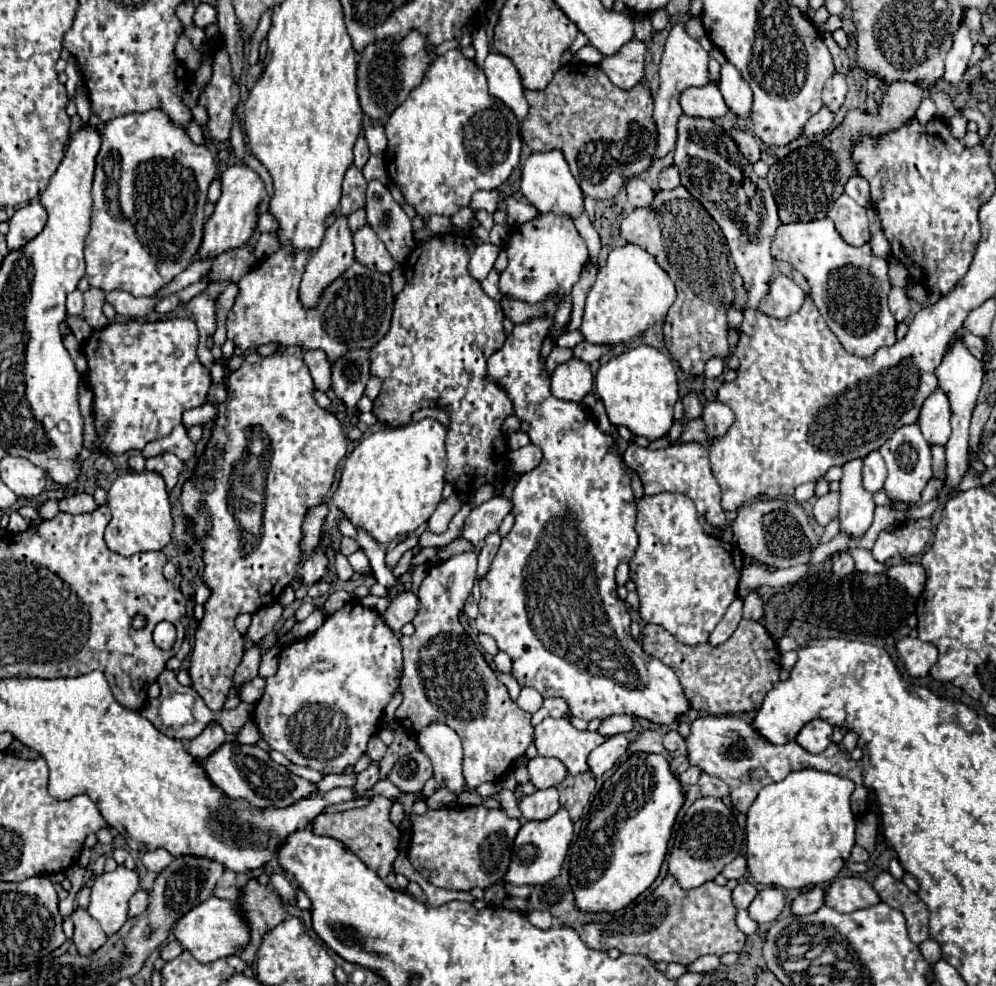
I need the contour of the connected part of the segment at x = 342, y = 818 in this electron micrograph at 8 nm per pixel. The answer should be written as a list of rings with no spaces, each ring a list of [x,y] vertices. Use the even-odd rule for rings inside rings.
[[[375,795],[369,805],[361,809],[349,809],[343,813],[333,813],[333,815],[317,815],[313,821],[313,833],[315,835],[327,835],[337,841],[341,841],[351,853],[355,853],[371,871],[375,871],[381,879],[385,879],[393,871],[393,863],[399,853],[399,839],[401,831],[391,823],[389,811],[391,811],[391,801],[383,795]]]

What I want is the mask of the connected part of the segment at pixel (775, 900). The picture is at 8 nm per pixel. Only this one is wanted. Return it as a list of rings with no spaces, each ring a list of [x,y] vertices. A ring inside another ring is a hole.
[[[763,889],[757,893],[747,911],[749,917],[761,925],[761,923],[773,923],[783,911],[783,907],[785,907],[785,897],[779,889]]]

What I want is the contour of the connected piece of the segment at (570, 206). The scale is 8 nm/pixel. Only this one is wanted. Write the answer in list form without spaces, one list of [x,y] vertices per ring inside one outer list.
[[[559,149],[529,155],[529,159],[521,165],[521,193],[541,213],[559,211],[559,215],[571,215],[571,217],[579,217],[583,213],[581,187],[575,181],[575,177],[571,175],[567,161]]]

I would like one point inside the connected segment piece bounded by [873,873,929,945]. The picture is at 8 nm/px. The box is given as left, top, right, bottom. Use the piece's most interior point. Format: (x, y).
(896, 894)

